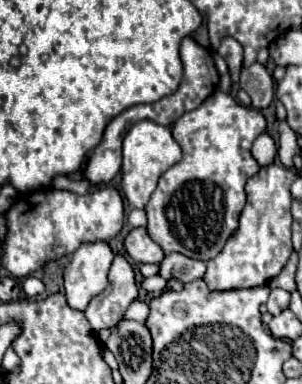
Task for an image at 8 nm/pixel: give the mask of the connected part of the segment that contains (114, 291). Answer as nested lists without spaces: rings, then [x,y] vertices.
[[[117,255],[109,269],[109,287],[93,297],[85,309],[85,317],[91,325],[103,325],[103,329],[115,327],[133,299],[137,299],[133,269],[121,255]]]

